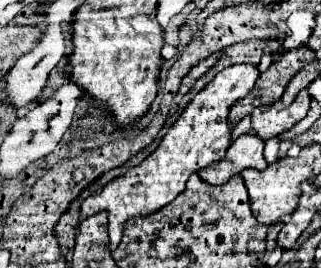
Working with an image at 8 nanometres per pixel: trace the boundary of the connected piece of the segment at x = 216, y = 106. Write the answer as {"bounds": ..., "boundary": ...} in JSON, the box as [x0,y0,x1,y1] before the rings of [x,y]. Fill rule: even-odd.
{"bounds":[80,64,258,250],"boundary":[[[236,64],[216,74],[214,80],[202,92],[198,92],[196,98],[186,106],[182,116],[162,138],[160,146],[140,166],[130,168],[124,176],[106,184],[98,196],[90,196],[82,202],[80,212],[84,218],[94,216],[98,212],[108,212],[112,250],[116,250],[116,246],[120,244],[124,226],[130,218],[142,218],[168,206],[178,194],[184,192],[190,174],[212,166],[214,162],[220,162],[224,158],[232,142],[228,112],[234,102],[250,94],[256,78],[258,68],[252,64]]]}

